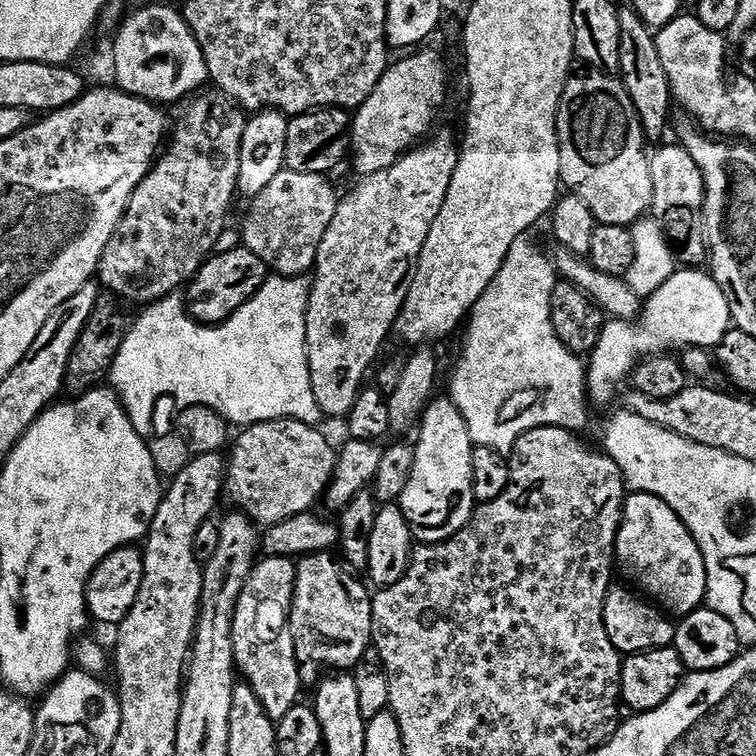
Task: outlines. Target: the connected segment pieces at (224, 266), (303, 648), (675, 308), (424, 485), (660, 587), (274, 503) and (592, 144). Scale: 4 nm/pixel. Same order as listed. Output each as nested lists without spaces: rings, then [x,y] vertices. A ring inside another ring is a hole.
[[[243,246],[217,251],[209,256],[186,288],[186,307],[188,315],[198,324],[222,324],[230,319],[258,290],[268,281],[270,269],[257,254]]]
[[[316,552],[313,556],[303,557],[297,563],[296,589],[292,599],[292,617],[288,620],[288,629],[292,631],[296,660],[300,664],[301,685],[319,685],[325,675],[324,668],[332,668],[328,670],[355,669],[362,654],[366,654],[366,650],[372,644],[373,593],[368,592],[369,585],[356,576],[359,575],[349,568],[339,555],[332,552]]]
[[[678,270],[670,277],[669,280],[664,280],[662,286],[653,294],[653,296],[647,297],[643,301],[643,311],[638,317],[638,322],[631,320],[615,320],[609,319],[605,323],[602,330],[602,338],[598,338],[598,346],[593,352],[590,353],[590,359],[586,364],[586,383],[588,386],[588,394],[593,405],[596,404],[608,404],[616,396],[616,391],[620,388],[620,383],[627,381],[632,375],[632,371],[635,370],[636,365],[641,363],[645,358],[655,357],[657,354],[668,354],[671,348],[680,348],[679,350],[687,350],[689,348],[707,348],[709,350],[715,350],[722,342],[722,338],[733,327],[732,315],[730,314],[730,306],[728,305],[728,295],[723,292],[718,286],[718,282],[707,271],[704,270]]]
[[[451,398],[433,399],[418,421],[420,437],[414,440],[416,454],[410,482],[398,501],[412,531],[413,541],[420,544],[445,544],[472,521],[477,507],[472,485],[472,449],[466,418]]]
[[[634,492],[625,499],[624,516],[620,520],[620,529],[616,535],[615,563],[619,571],[620,568],[624,571],[626,579],[633,580],[641,588],[636,587],[645,597],[651,598],[665,613],[673,617],[686,617],[705,603],[708,575],[698,542],[694,542],[690,530],[678,518],[678,514],[674,514],[674,510],[666,506],[666,502],[648,492]]]
[[[289,418],[286,420],[267,420],[261,424],[250,424],[243,429],[244,432],[240,437],[235,440],[231,445],[232,448],[232,457],[229,455],[226,460],[226,496],[233,500],[235,507],[239,511],[243,512],[245,516],[249,516],[252,521],[257,525],[267,526],[270,524],[277,524],[278,522],[286,522],[286,518],[294,518],[298,514],[303,512],[313,511],[317,506],[316,503],[321,503],[322,497],[328,491],[328,484],[332,481],[332,475],[336,469],[336,461],[338,459],[337,449],[332,449],[332,444],[327,440],[326,437],[320,433],[321,429],[319,427],[313,426],[311,424],[304,424],[301,420],[295,418]]]
[[[588,70],[585,73],[585,76],[569,75],[568,81],[564,84],[564,93],[560,99],[560,109],[556,115],[556,133],[558,134],[558,146],[560,147],[560,179],[563,187],[571,195],[582,198],[582,202],[586,202],[586,206],[590,206],[597,224],[609,224],[610,226],[628,228],[636,224],[641,218],[647,217],[652,207],[652,183],[650,182],[650,170],[648,169],[650,156],[647,151],[644,153],[646,137],[643,132],[643,126],[640,125],[639,116],[635,112],[627,91],[619,79],[595,70]]]

